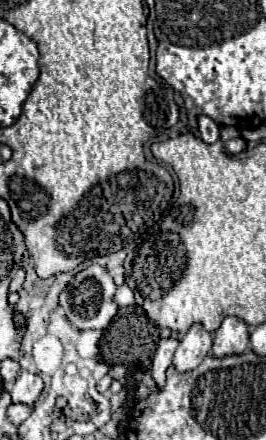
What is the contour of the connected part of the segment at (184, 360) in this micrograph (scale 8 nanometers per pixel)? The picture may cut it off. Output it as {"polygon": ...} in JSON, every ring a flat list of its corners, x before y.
{"polygon":[[194,324,182,338,174,354,174,368,178,372,194,370,212,350,212,336,202,324]]}

